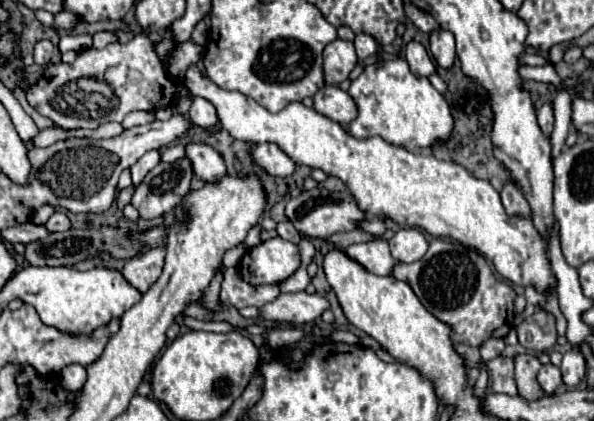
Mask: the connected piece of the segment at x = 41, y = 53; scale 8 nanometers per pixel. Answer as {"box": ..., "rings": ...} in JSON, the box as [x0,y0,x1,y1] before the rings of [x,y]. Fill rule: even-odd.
{"box":[34,41,54,65],"rings":[[[38,41],[34,47],[34,61],[36,65],[46,65],[54,55],[54,45],[50,41]]]}

